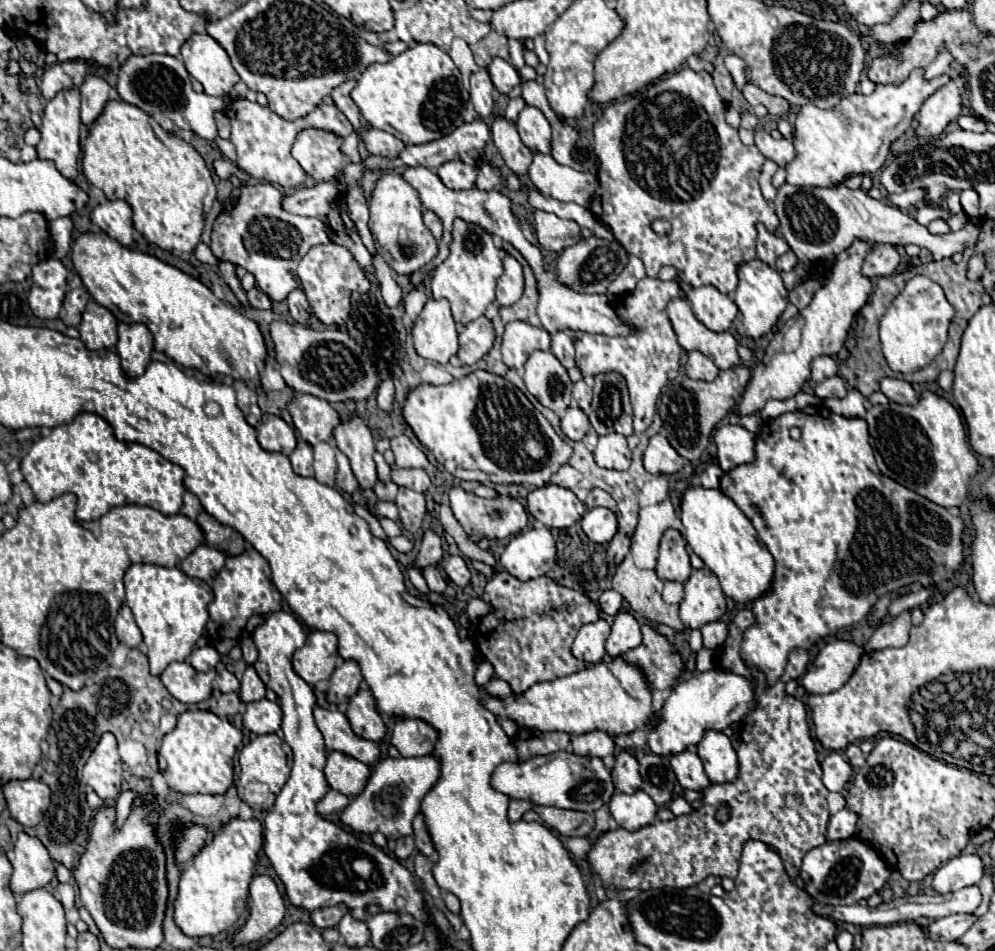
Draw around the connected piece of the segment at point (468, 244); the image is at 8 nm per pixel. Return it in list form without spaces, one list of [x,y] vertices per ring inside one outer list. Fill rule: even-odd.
[[[454,221],[452,235],[454,241],[448,259],[432,273],[432,295],[434,299],[446,299],[450,303],[456,323],[468,325],[470,321],[482,317],[488,305],[494,301],[496,281],[502,275],[502,259],[492,237],[476,225],[466,225],[466,221]],[[470,235],[474,235],[476,239],[470,239]]]

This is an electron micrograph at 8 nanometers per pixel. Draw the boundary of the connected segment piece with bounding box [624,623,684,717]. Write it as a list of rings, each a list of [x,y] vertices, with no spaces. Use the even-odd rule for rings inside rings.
[[[642,625],[642,637],[642,645],[624,655],[624,659],[638,665],[646,673],[652,687],[652,713],[655,717],[669,693],[676,687],[678,679],[682,677],[684,661],[682,655],[674,649],[674,645],[652,625]]]

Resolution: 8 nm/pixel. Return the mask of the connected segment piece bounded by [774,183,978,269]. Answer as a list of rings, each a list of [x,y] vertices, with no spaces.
[[[784,183],[778,189],[778,195],[774,199],[776,205],[776,215],[780,219],[780,233],[786,239],[786,243],[790,245],[790,249],[796,253],[798,261],[812,269],[818,265],[830,265],[842,251],[846,251],[856,239],[860,241],[870,241],[870,243],[890,243],[890,245],[908,245],[914,243],[918,247],[926,247],[934,261],[944,259],[944,257],[952,257],[954,253],[962,253],[966,247],[974,245],[974,241],[978,239],[978,225],[974,221],[968,221],[968,225],[960,231],[950,231],[948,235],[932,235],[926,227],[918,225],[910,215],[902,213],[900,209],[886,205],[882,201],[872,199],[864,189],[848,189],[844,185],[834,185],[834,187],[794,187]]]

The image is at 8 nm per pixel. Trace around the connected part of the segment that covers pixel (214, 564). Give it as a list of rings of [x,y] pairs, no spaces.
[[[200,545],[192,555],[188,555],[182,561],[182,571],[190,577],[196,577],[208,583],[218,575],[224,561],[226,561],[226,555],[222,551],[210,545]]]

